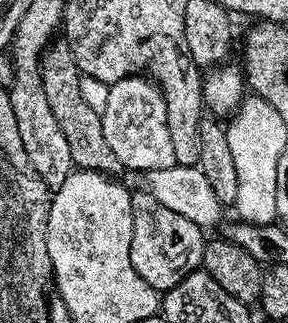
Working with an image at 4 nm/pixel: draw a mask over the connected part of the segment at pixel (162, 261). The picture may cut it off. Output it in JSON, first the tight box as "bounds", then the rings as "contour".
{"bounds":[131,188,206,292],"contour":[[[144,188],[131,193],[131,232],[131,264],[135,264],[135,272],[139,272],[151,288],[159,292],[170,290],[191,272],[202,269],[206,231],[191,224],[187,216],[179,216],[179,212],[171,212],[171,208],[159,204]]]}

